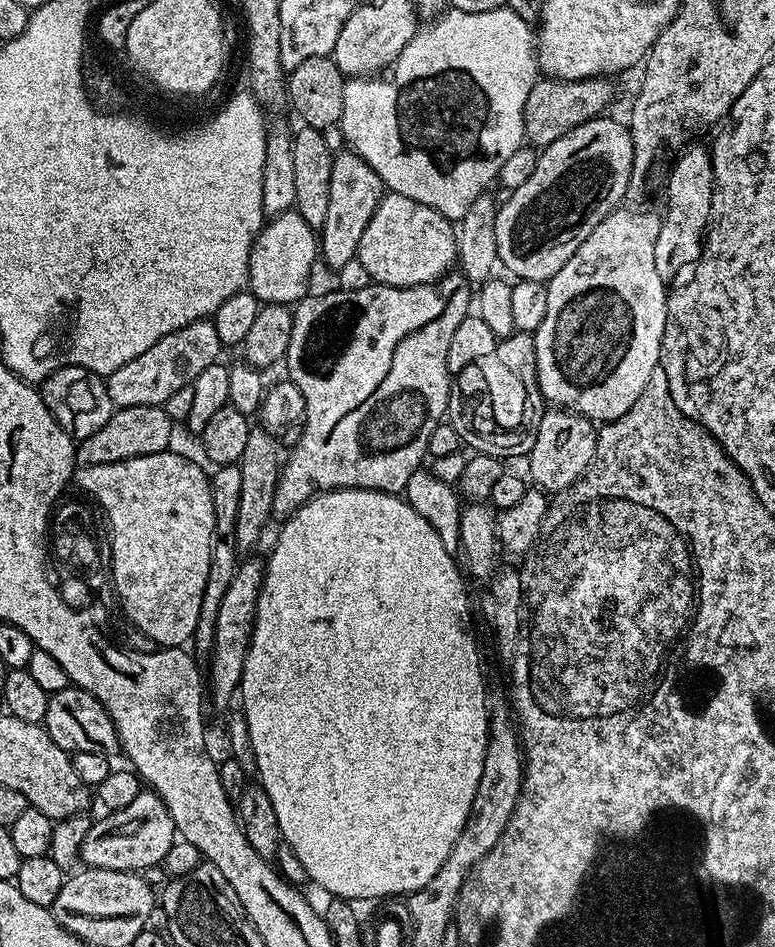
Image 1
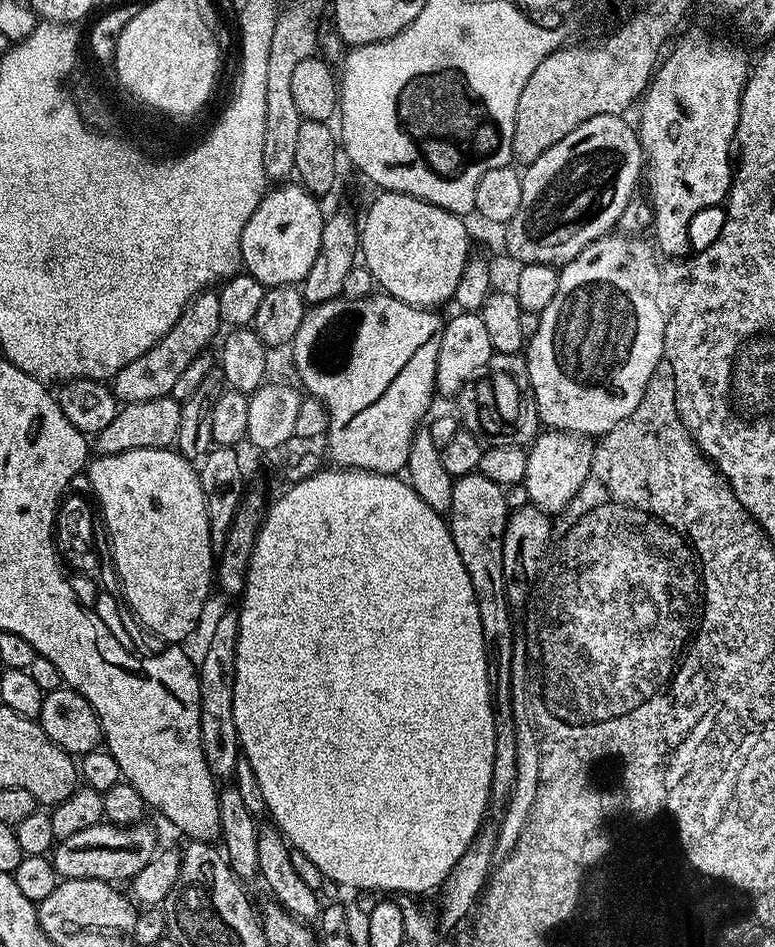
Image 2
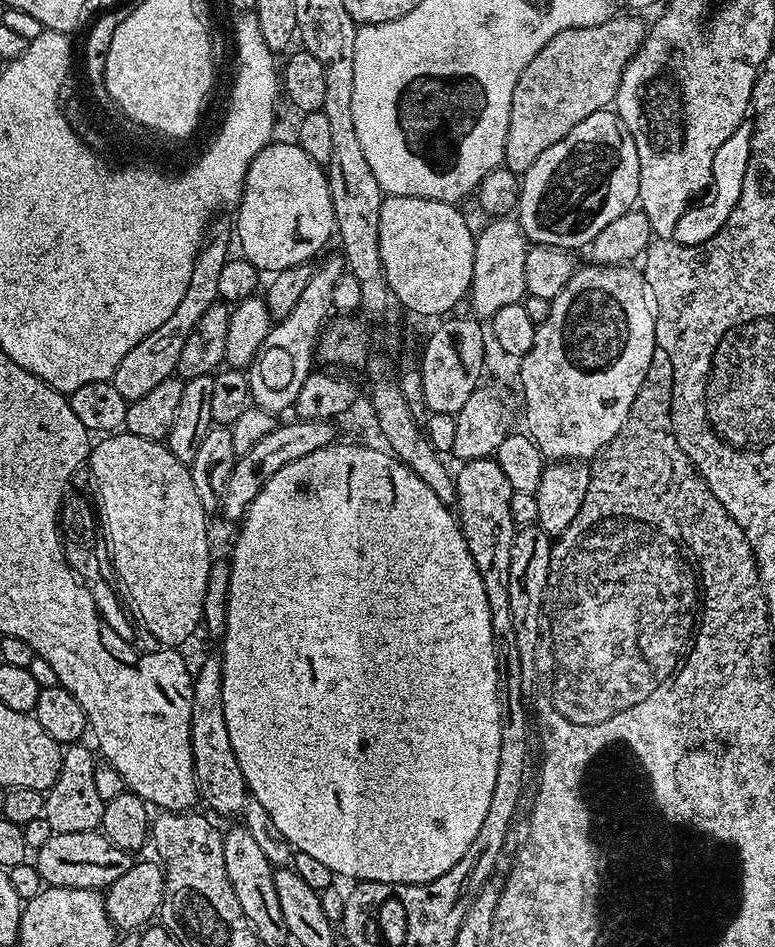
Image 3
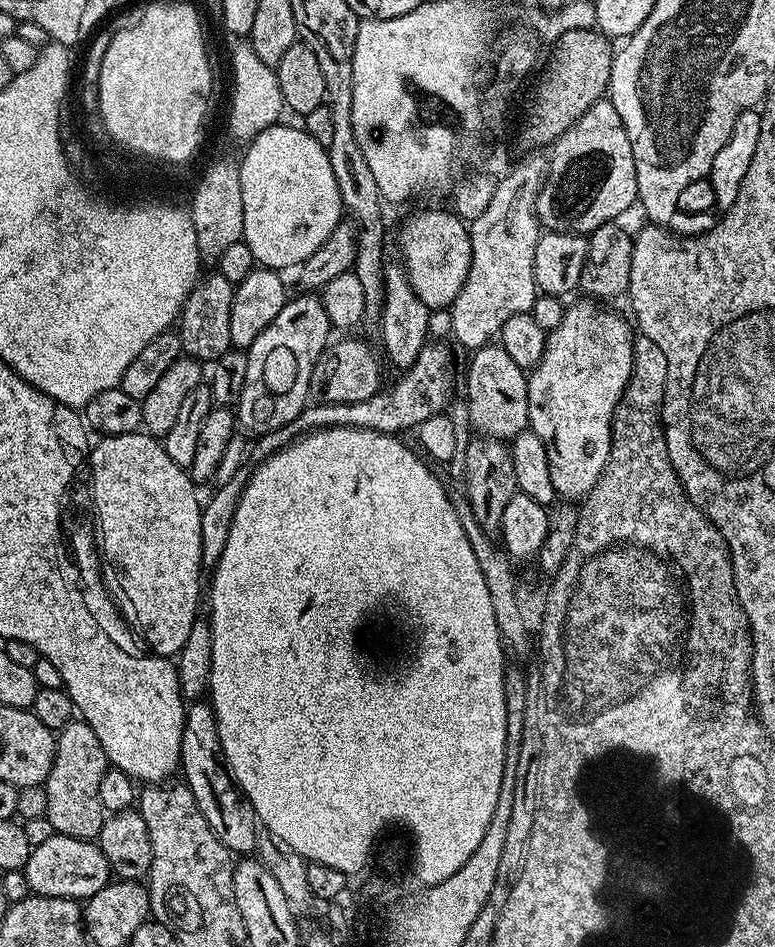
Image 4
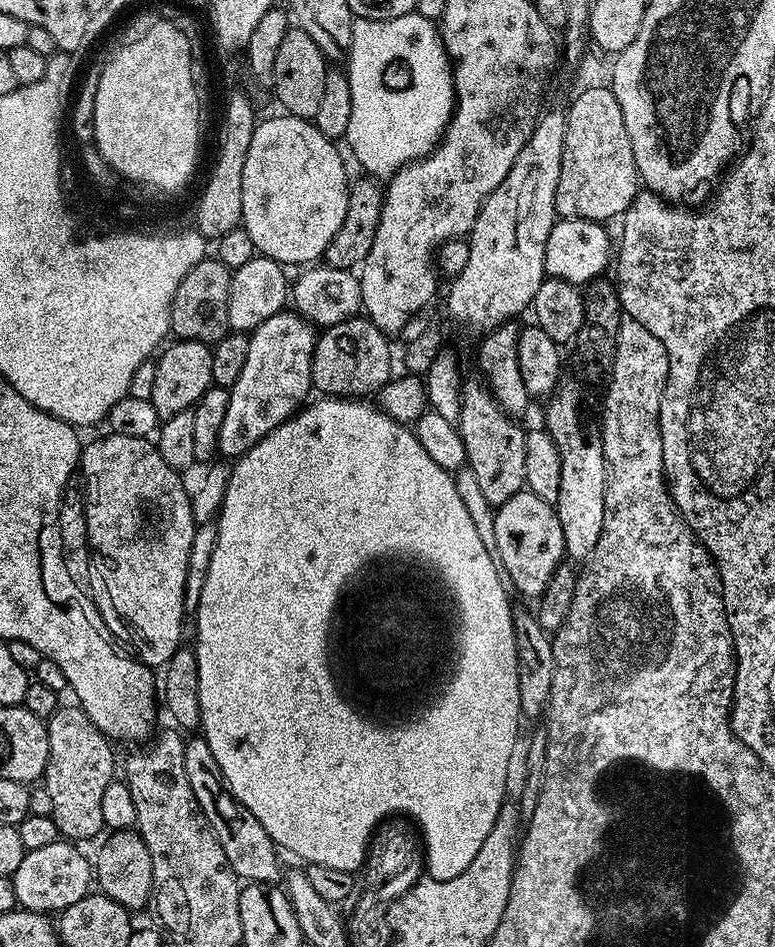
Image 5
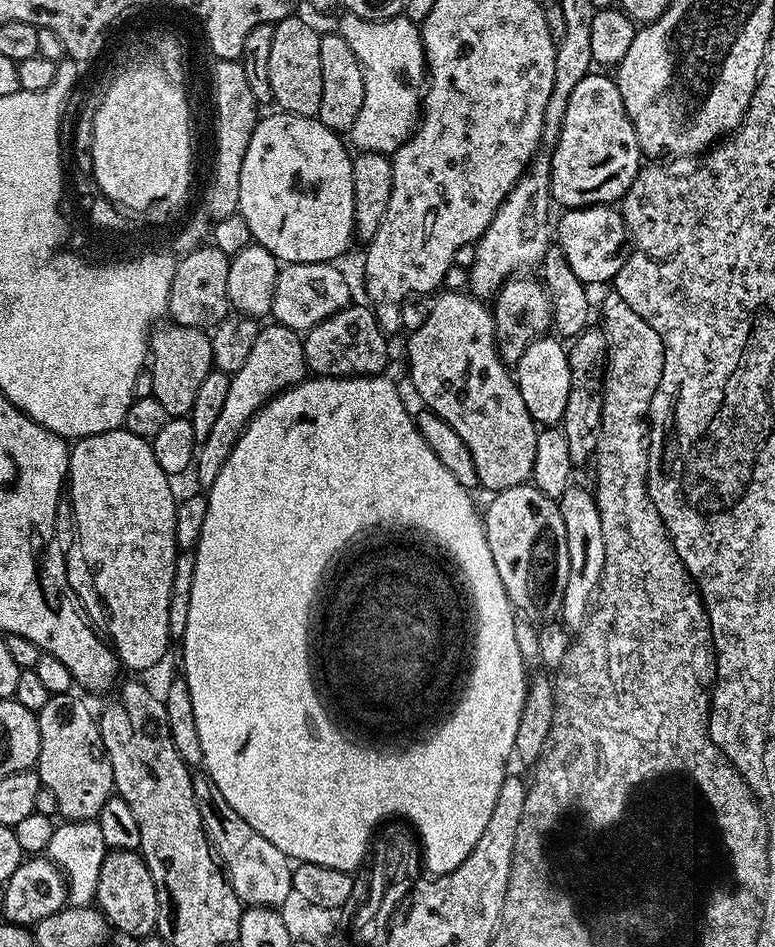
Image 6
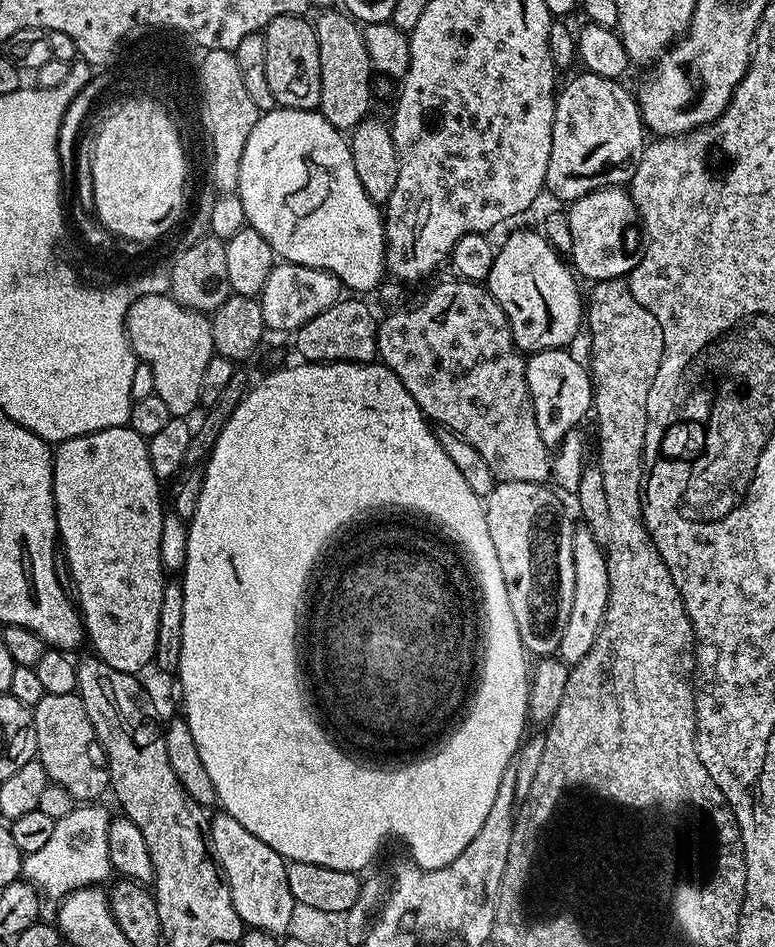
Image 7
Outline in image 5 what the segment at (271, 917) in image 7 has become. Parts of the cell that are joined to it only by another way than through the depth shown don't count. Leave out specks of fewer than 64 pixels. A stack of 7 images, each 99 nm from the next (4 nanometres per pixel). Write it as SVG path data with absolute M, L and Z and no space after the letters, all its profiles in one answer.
M193 735L184 746L184 761L186 762L186 778L190 778L190 790L194 790L194 798L198 798L198 806L202 806L202 814L206 814L206 822L210 822L210 830L214 838L218 838L218 846L226 854L232 871L241 881L253 884L269 884L279 881L282 876L280 860L276 857L278 846L262 830L262 822L238 802L238 798L228 789L224 781L222 766L214 759L214 753L204 741L203 735Z

